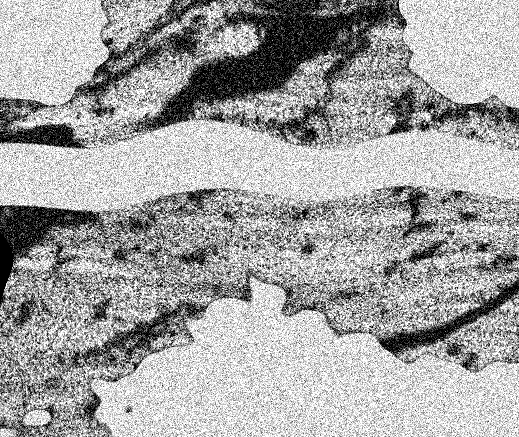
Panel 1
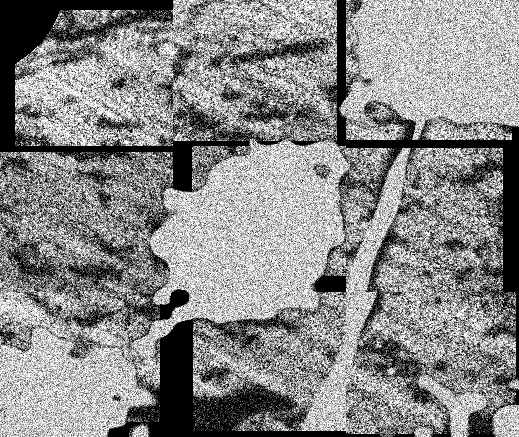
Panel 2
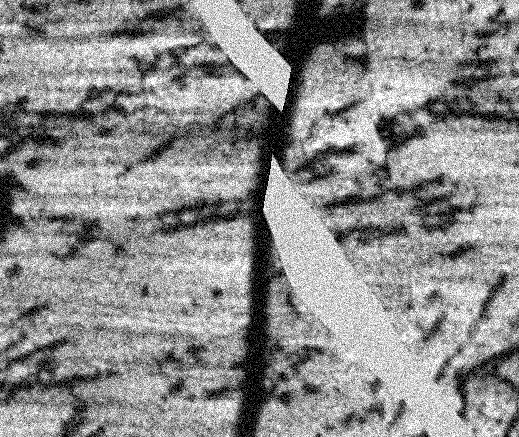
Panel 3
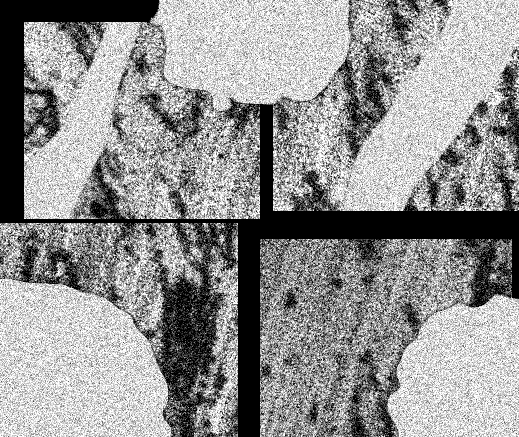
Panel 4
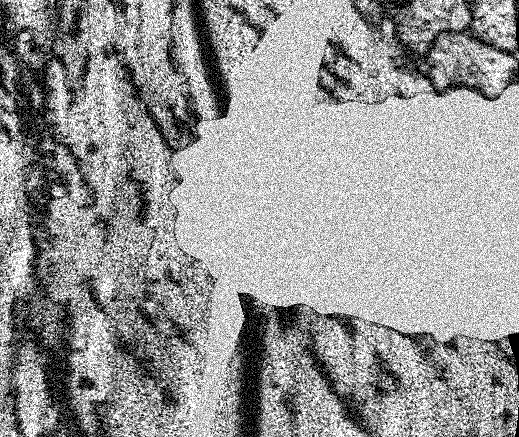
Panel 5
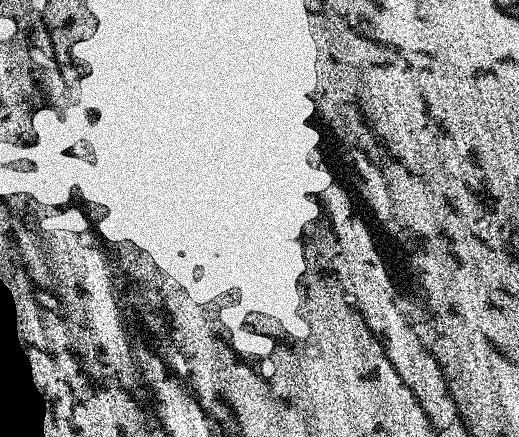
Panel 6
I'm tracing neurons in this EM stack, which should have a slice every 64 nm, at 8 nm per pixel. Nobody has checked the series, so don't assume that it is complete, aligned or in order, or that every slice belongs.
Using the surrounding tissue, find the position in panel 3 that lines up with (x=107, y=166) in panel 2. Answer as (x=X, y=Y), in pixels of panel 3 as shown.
(x=462, y=204)

